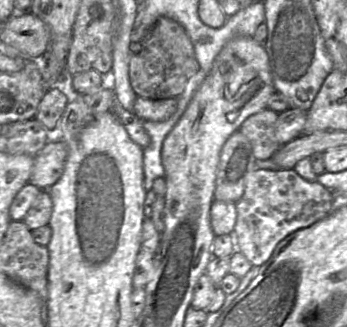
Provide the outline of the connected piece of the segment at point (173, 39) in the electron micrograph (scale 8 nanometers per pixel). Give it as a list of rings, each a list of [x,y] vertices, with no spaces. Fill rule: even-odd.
[[[160,17],[139,42],[130,44],[129,79],[135,93],[148,99],[177,98],[199,70],[194,46],[185,28],[168,17]]]

